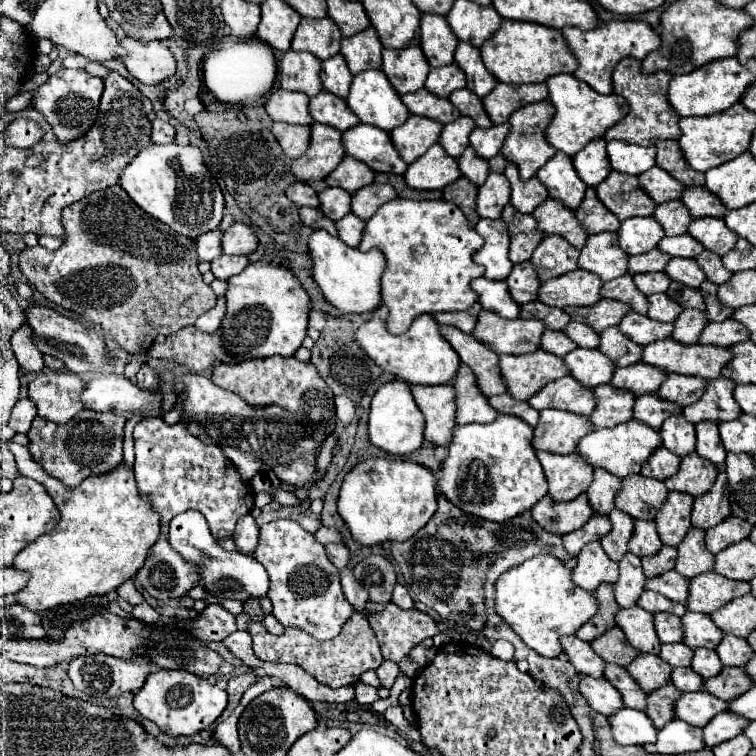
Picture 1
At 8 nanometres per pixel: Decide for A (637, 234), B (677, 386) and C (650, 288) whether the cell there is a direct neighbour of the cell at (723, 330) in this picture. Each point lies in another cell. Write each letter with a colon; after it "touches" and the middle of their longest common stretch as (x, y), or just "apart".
A: apart
B: apart
C: apart

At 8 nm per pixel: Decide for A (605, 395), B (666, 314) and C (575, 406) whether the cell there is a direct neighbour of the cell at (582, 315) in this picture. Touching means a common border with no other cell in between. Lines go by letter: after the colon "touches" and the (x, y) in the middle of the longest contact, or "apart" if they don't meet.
A: apart
B: apart
C: apart

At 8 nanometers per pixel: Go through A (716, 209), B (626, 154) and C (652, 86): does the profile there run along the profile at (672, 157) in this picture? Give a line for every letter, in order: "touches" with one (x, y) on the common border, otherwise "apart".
A: touches (695, 185)
B: touches (654, 155)
C: touches (665, 139)

